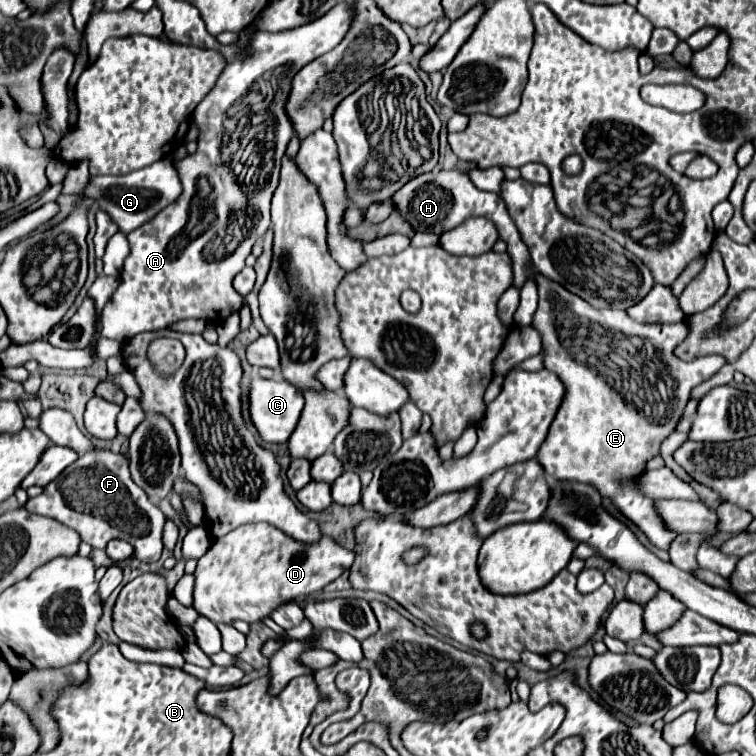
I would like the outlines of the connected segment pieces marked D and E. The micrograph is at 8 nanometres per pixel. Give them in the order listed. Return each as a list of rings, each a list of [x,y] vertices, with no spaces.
[[[248,523],[214,539],[212,547],[198,559],[194,609],[214,623],[232,623],[234,619],[256,623],[278,605],[324,589],[350,569],[352,561],[354,553],[330,537],[302,545],[270,523]]]
[[[538,273],[538,311],[534,315],[532,327],[542,335],[542,347],[546,351],[544,365],[548,371],[554,371],[562,377],[566,385],[566,397],[562,407],[558,409],[556,419],[550,425],[550,433],[538,451],[538,461],[546,469],[548,475],[558,481],[576,481],[594,485],[600,497],[608,497],[612,505],[628,517],[640,531],[658,547],[668,551],[674,541],[674,531],[670,531],[660,513],[654,507],[654,501],[644,497],[638,489],[638,477],[646,471],[646,463],[660,455],[662,441],[676,429],[680,415],[690,401],[690,391],[718,373],[728,361],[722,355],[706,355],[694,361],[682,361],[674,355],[676,345],[688,337],[690,327],[680,323],[664,323],[664,325],[644,325],[626,315],[626,311],[618,309],[594,309],[580,297],[566,291],[562,285],[548,281]]]

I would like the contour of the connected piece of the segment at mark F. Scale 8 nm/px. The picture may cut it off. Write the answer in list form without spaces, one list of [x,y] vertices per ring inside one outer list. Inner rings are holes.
[[[94,449],[94,453],[86,453],[78,457],[66,471],[62,471],[50,485],[44,487],[44,491],[38,497],[28,499],[26,509],[30,513],[38,513],[44,517],[52,517],[60,521],[66,527],[72,527],[80,533],[82,541],[88,543],[94,549],[106,549],[106,543],[110,539],[122,539],[128,541],[134,547],[134,555],[140,561],[152,563],[160,559],[160,553],[164,549],[162,545],[162,527],[164,527],[164,513],[148,499],[148,495],[132,481],[128,471],[128,459],[124,455],[116,455],[108,449]]]

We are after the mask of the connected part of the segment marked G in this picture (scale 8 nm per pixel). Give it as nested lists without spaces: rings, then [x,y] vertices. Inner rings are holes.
[[[168,157],[160,159],[158,163],[154,163],[150,167],[128,173],[128,175],[92,177],[90,185],[84,191],[84,195],[96,199],[98,207],[104,209],[118,223],[118,229],[124,235],[132,233],[134,229],[142,227],[146,221],[156,217],[158,211],[162,211],[166,205],[170,205],[174,199],[178,199],[180,193],[182,193],[182,183],[180,183],[178,171],[174,169],[174,163]]]

